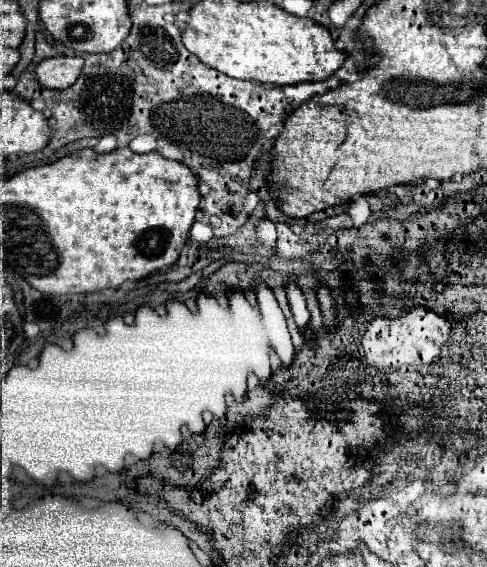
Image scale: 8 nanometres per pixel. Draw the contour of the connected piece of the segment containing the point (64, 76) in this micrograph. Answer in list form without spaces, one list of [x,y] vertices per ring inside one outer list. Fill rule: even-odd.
[[[59,54],[55,58],[47,58],[43,60],[35,72],[39,78],[39,84],[43,88],[69,88],[71,84],[75,84],[75,80],[81,74],[85,60],[83,56],[65,56]]]

